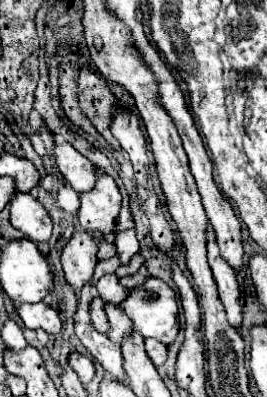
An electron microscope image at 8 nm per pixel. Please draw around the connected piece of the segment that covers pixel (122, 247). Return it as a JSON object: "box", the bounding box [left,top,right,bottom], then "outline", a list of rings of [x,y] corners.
{"box":[114,230,140,264],"outline":[[[122,230],[122,232],[118,232],[114,244],[116,244],[116,248],[118,248],[118,258],[120,258],[122,264],[128,264],[130,258],[140,252],[134,230]]]}

